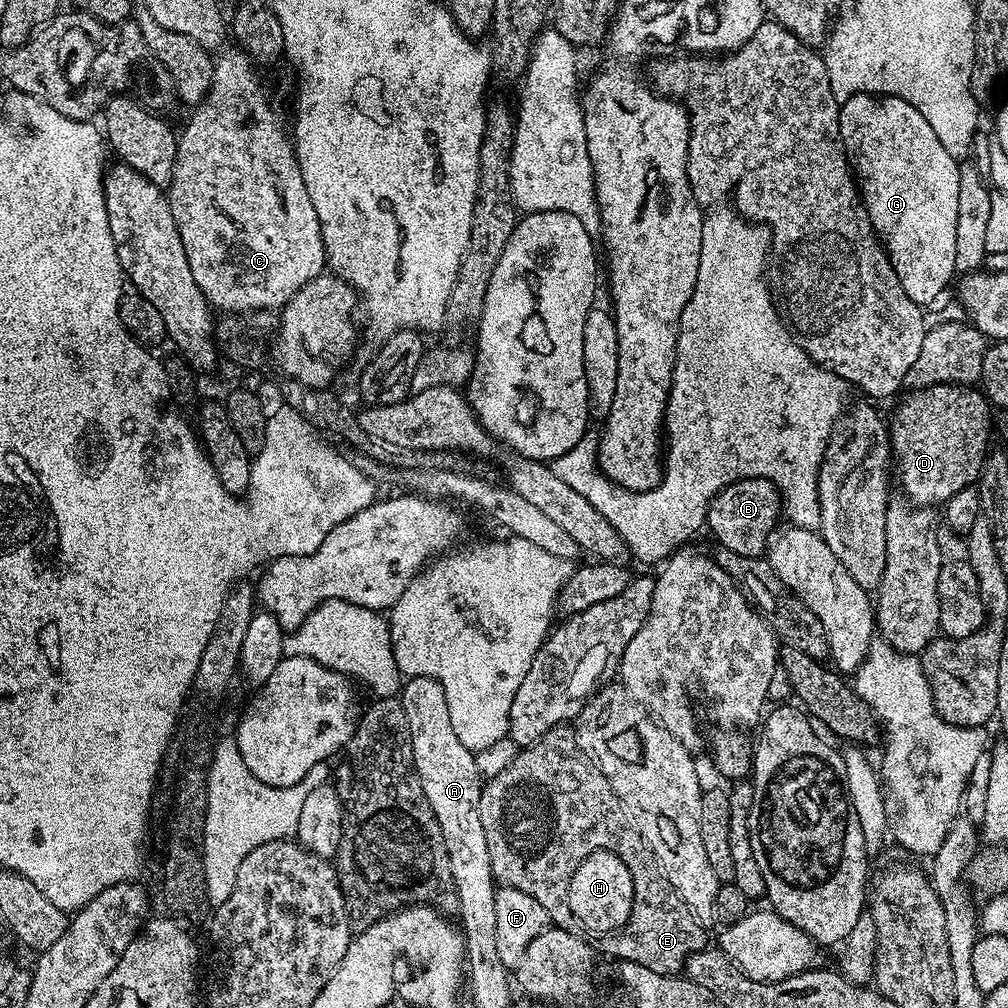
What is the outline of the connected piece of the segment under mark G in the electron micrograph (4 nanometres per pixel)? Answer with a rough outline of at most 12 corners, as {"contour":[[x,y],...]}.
{"contour":[[858,92],[840,136],[902,290],[955,268],[961,165],[908,100]]}

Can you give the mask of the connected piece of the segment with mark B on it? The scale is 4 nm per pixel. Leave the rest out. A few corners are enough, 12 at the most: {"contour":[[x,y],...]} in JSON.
{"contour":[[766,478],[726,485],[708,503],[720,548],[765,555],[782,520]]}

